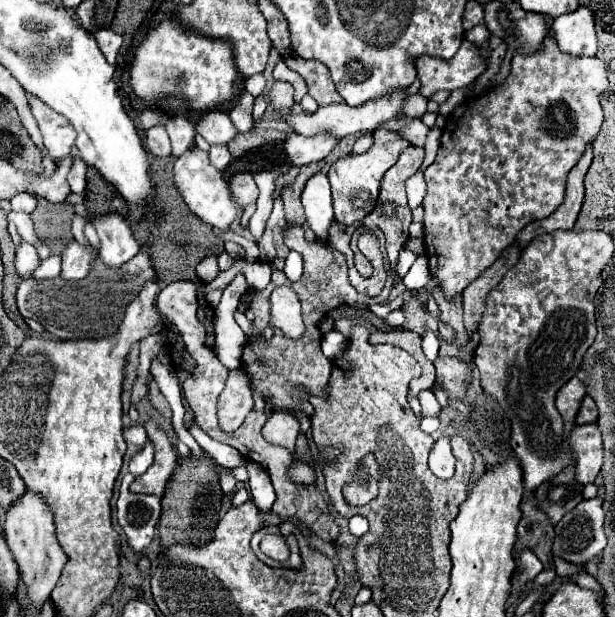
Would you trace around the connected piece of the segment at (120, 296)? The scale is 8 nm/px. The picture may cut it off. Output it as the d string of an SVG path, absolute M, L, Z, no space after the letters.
M139 252L121 268L103 268L103 264L97 260L89 276L79 282L65 282L59 278L43 282L31 278L23 280L17 288L17 306L23 318L41 322L47 332L61 340L105 338L117 332L127 306L147 280L155 280L155 270L147 252Z

